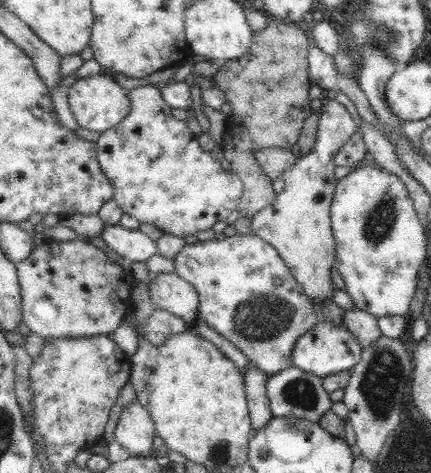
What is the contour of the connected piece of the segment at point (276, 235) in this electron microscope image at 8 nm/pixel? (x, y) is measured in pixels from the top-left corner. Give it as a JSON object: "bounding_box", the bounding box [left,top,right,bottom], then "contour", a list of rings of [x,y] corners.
{"bounding_box":[251,97,357,303],"contour":[[[331,97],[324,100],[315,150],[307,156],[298,156],[295,166],[281,178],[285,183],[284,189],[274,205],[253,217],[251,233],[266,239],[275,247],[314,303],[333,299],[333,290],[336,288],[331,279],[331,269],[335,268],[337,258],[331,217],[331,207],[338,190],[335,157],[356,131],[357,123],[345,105]]]}

